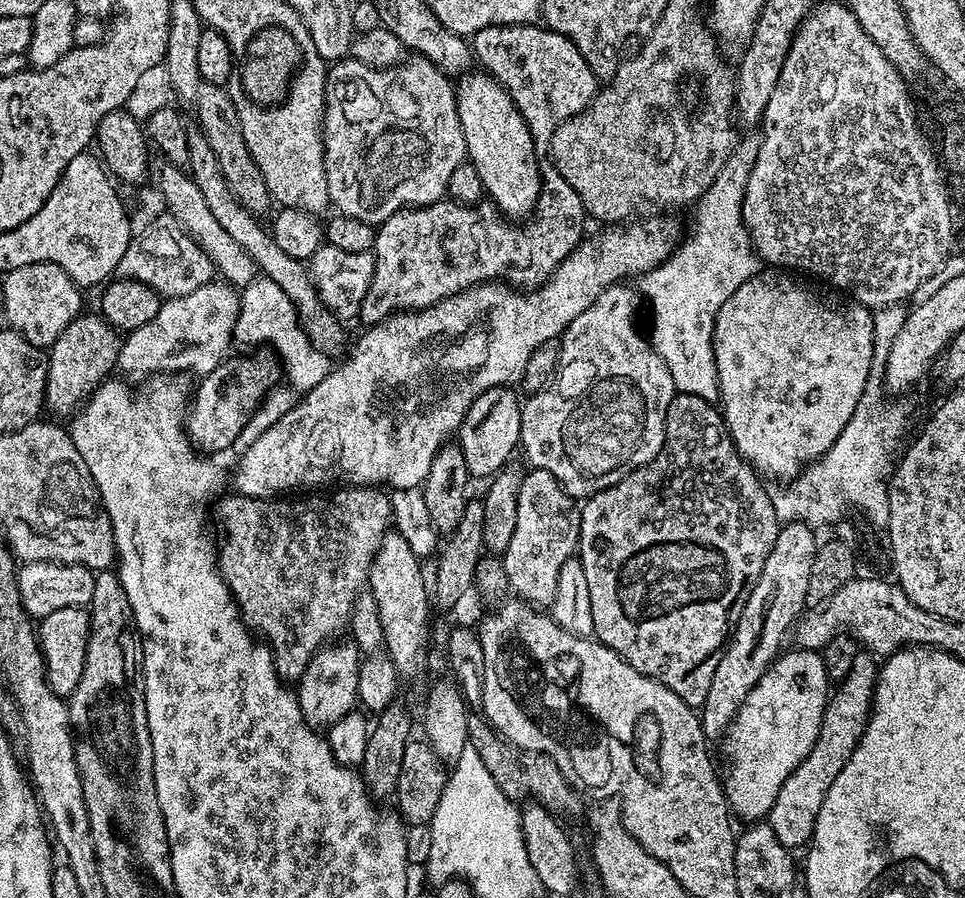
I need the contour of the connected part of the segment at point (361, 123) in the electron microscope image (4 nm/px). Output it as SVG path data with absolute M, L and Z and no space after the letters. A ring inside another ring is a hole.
M423 55L405 58L393 68L367 68L353 63L352 77L326 96L324 105L324 169L331 207L341 216L362 218L379 226L395 212L424 208L445 199L456 171L468 158L462 122L458 120L453 81Z

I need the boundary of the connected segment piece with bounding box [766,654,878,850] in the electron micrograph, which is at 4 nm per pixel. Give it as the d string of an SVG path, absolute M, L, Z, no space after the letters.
M868 654L856 655L850 674L839 681L829 695L828 705L822 714L822 726L810 754L806 754L798 770L794 770L794 774L790 774L786 782L782 782L782 790L778 790L778 798L774 798L774 806L766 813L766 818L786 848L803 849L811 841L818 810L822 810L822 802L830 786L834 786L838 770L846 766L850 754L856 749L856 743L862 738L864 726L872 711L872 697L876 695L877 679L877 661Z

